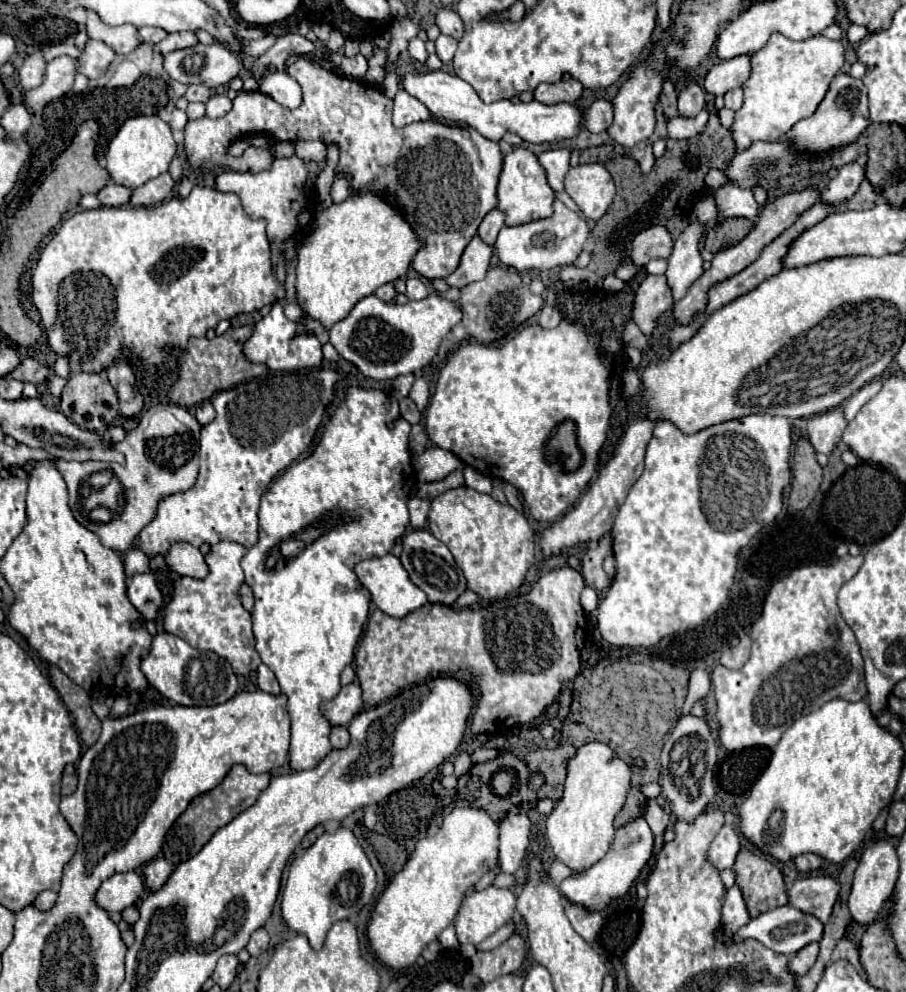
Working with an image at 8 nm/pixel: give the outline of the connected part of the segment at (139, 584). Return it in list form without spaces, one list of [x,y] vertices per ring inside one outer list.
[[[137,574],[127,586],[127,596],[141,616],[155,620],[161,608],[161,590],[153,574]]]

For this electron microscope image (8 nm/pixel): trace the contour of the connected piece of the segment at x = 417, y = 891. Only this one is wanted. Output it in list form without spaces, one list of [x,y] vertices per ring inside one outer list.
[[[455,808],[443,820],[437,836],[421,838],[383,894],[379,896],[367,926],[367,940],[373,954],[393,972],[411,968],[425,946],[453,922],[465,892],[487,872],[499,856],[497,822],[475,808]]]

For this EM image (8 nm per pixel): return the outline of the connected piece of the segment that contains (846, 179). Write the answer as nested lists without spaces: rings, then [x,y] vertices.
[[[859,162],[845,164],[843,168],[839,168],[839,174],[823,190],[821,202],[841,208],[847,200],[851,200],[851,196],[857,192],[863,180],[865,180],[865,166],[861,166]]]

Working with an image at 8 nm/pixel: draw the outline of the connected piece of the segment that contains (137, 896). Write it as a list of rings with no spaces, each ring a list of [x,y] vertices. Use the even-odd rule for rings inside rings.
[[[139,872],[115,874],[105,880],[97,892],[97,902],[107,912],[123,912],[137,904],[145,892],[145,880]]]

